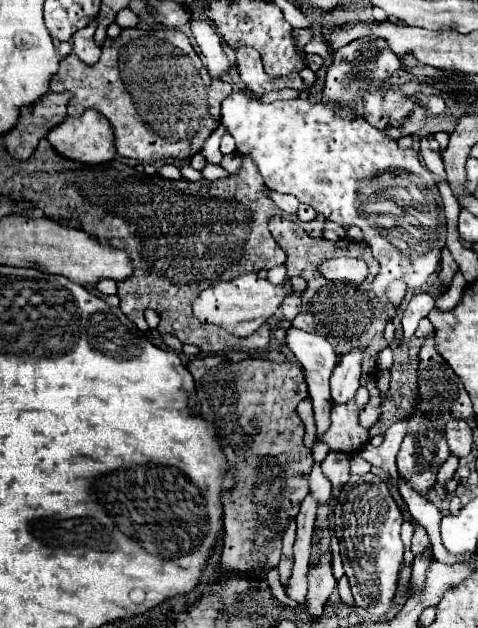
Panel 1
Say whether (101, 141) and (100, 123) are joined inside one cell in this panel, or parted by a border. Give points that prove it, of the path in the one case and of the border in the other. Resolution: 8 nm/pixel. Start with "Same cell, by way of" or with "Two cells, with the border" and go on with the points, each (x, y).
Same cell, by way of (95, 137)

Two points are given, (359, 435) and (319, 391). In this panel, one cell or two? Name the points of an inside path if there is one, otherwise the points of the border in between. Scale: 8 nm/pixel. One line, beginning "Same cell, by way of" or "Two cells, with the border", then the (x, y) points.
Two cells, with the border (320, 438), (327, 432), (327, 429), (329, 429), (330, 427), (330, 414), (333, 405)

